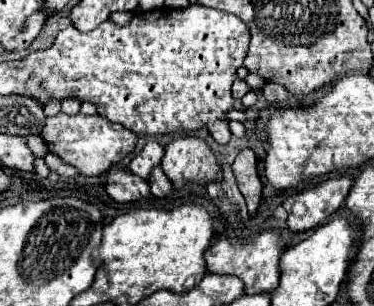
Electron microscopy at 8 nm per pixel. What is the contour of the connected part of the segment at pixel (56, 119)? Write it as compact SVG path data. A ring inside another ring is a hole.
M58 113L54 117L46 117L42 131L42 141L50 147L50 153L60 157L64 163L76 167L82 175L100 175L108 171L110 165L122 161L136 145L136 135L118 123L110 123L102 115L66 115Z

